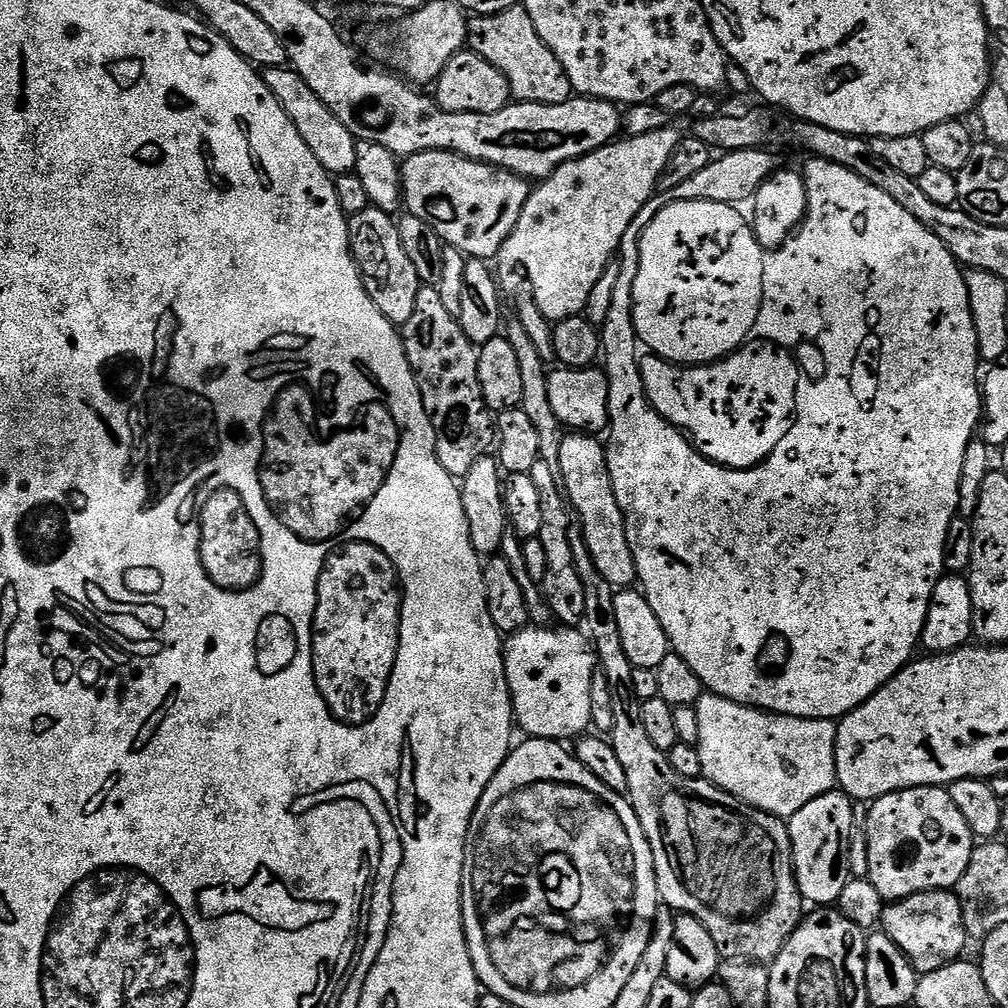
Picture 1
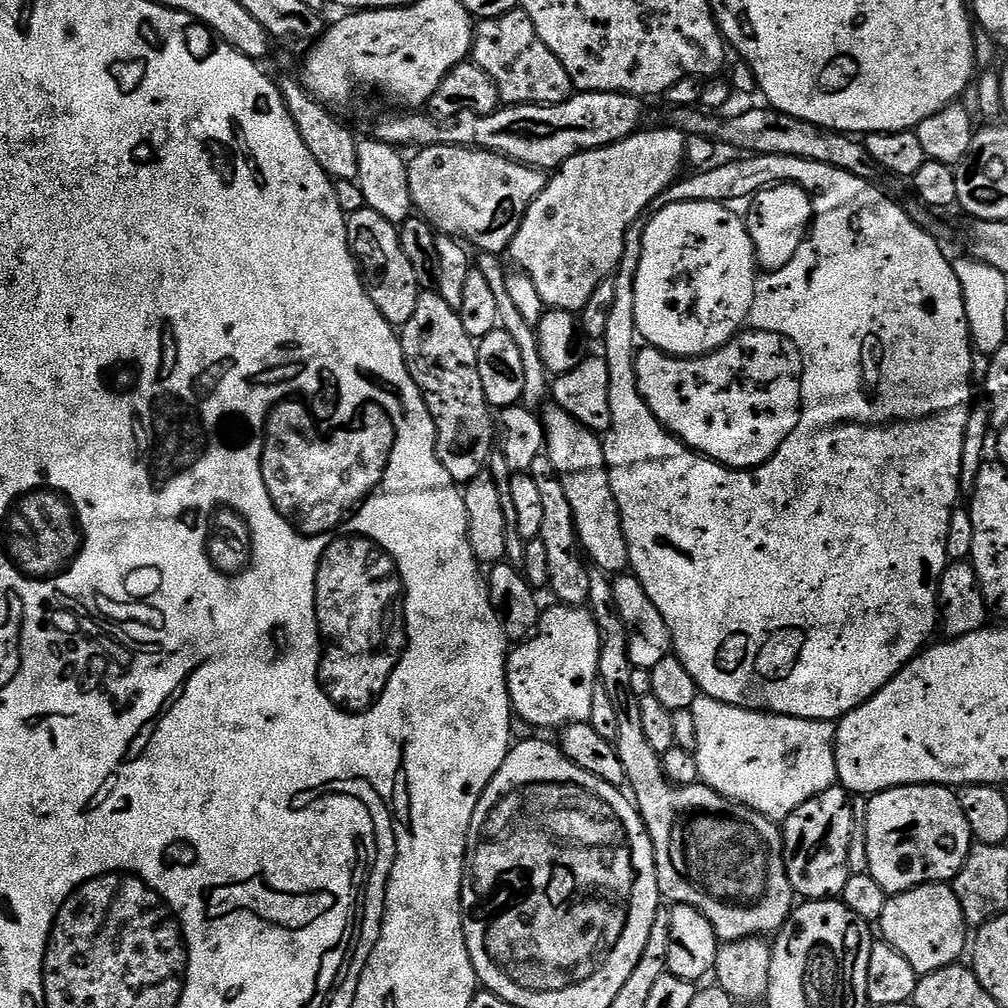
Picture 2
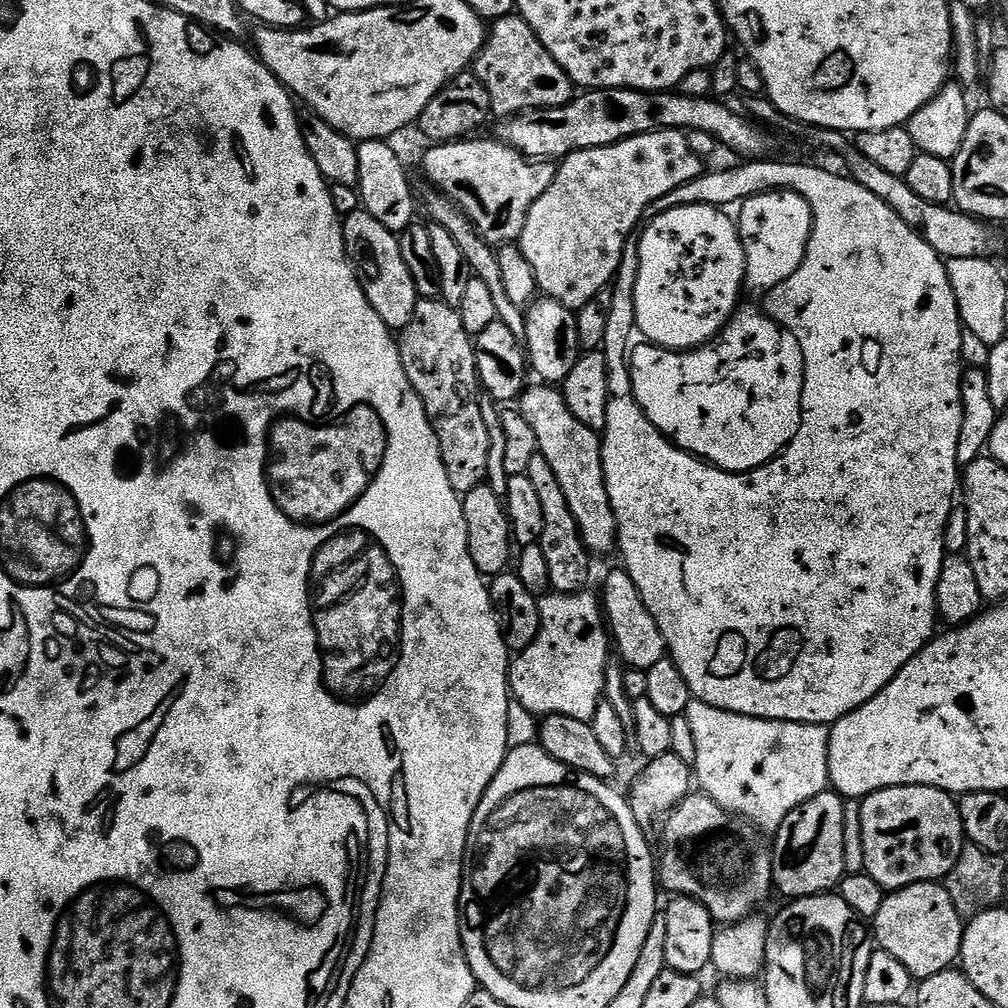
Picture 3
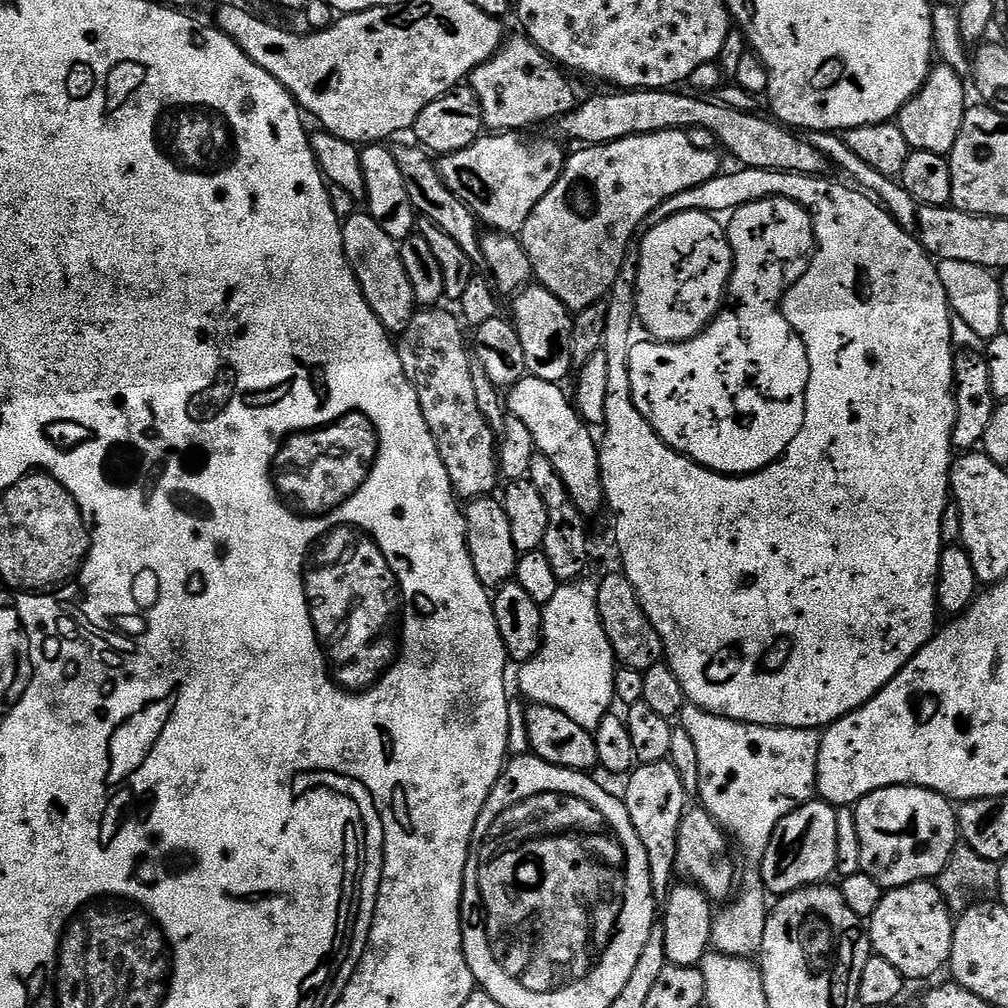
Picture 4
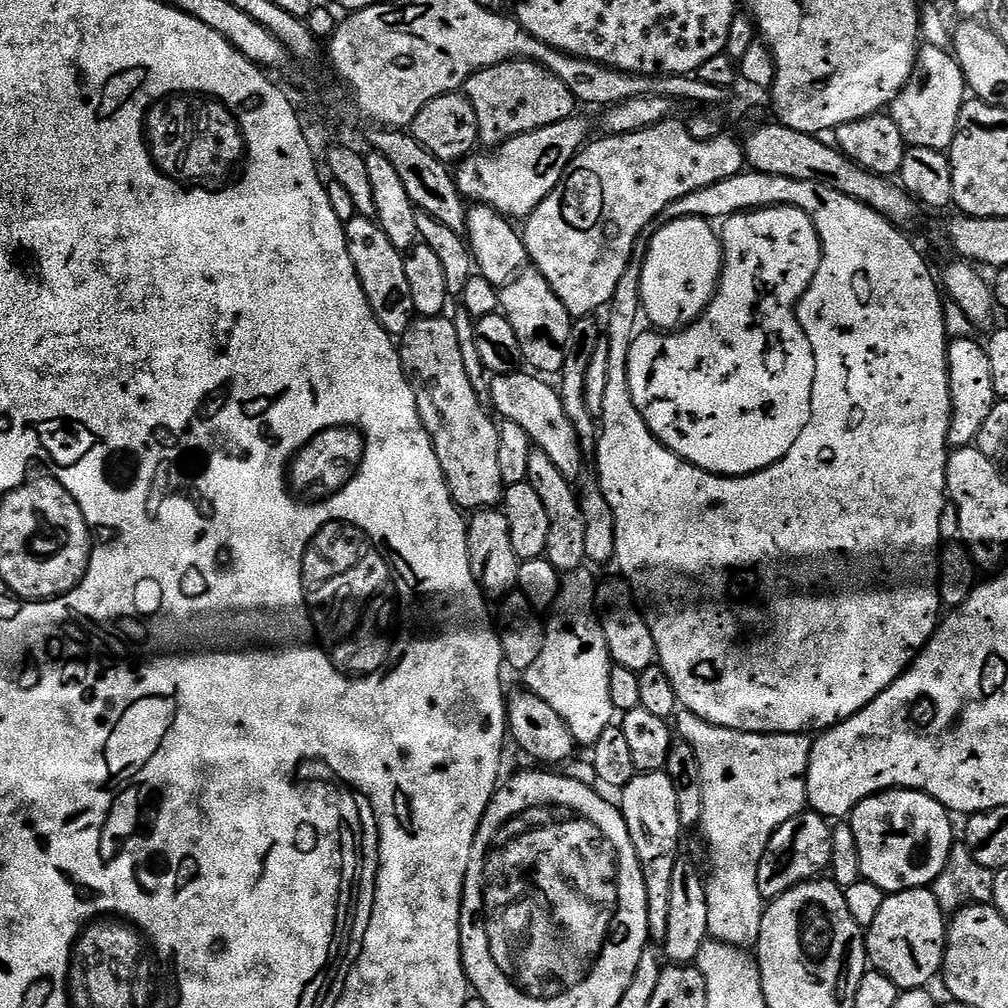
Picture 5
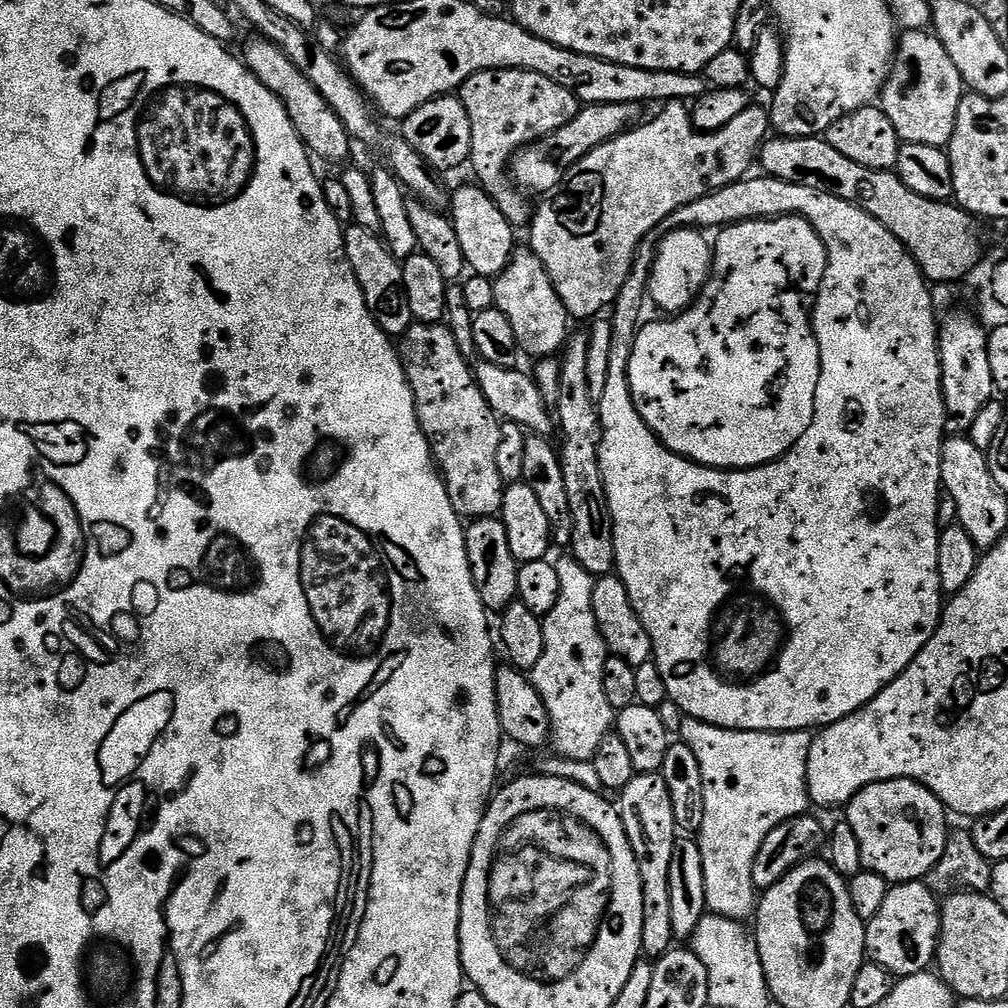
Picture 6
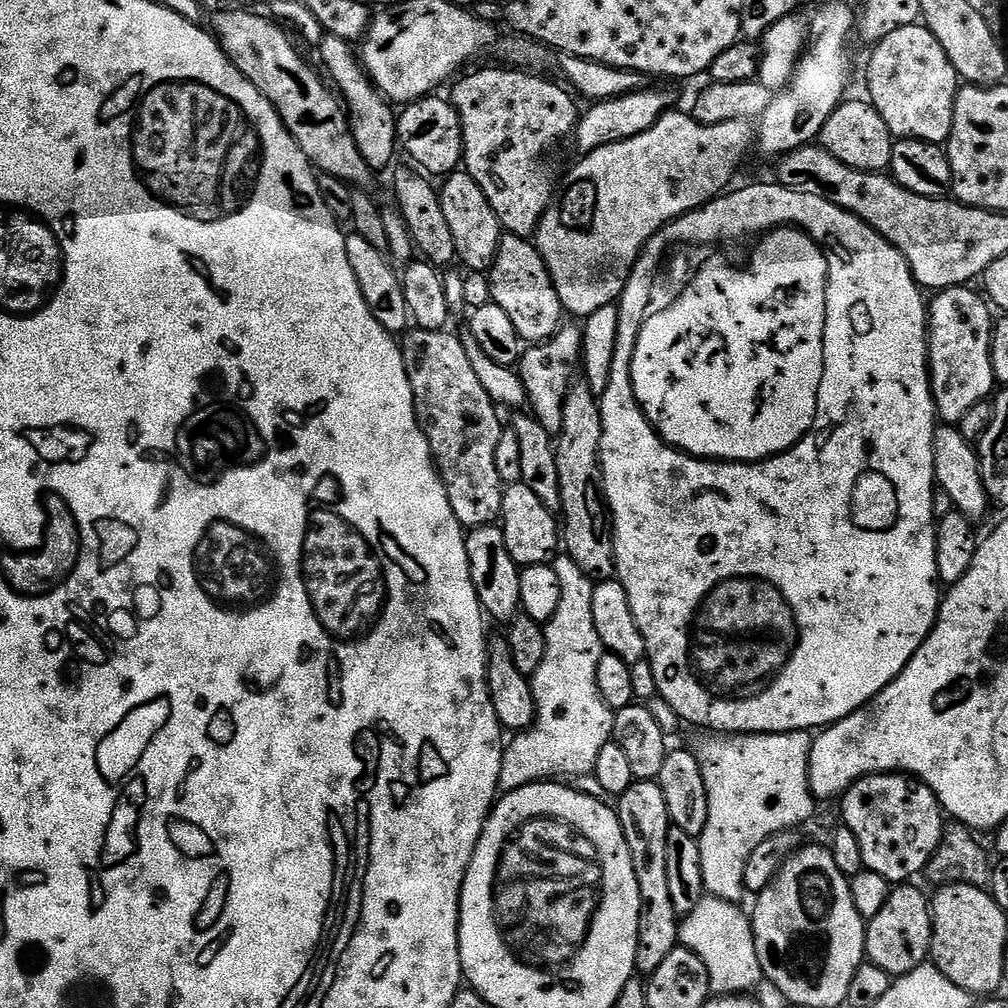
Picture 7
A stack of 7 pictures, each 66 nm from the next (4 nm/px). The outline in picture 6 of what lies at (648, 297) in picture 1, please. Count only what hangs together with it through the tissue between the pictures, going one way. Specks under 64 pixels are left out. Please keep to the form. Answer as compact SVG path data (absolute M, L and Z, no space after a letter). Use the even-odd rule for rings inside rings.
M680 229L670 232L657 245L655 261L652 264L654 280L648 280L648 291L654 292L654 298L662 302L659 311L665 317L677 317L684 309L691 306L703 290L711 266L713 245L709 237L697 229Z

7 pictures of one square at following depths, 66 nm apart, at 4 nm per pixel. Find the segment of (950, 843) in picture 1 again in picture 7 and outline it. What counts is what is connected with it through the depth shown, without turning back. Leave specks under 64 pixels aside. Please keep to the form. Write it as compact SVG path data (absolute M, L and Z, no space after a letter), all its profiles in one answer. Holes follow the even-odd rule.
M882 772L874 776L864 776L848 787L839 804L844 811L843 827L851 830L858 838L858 846L862 846L862 858L867 871L882 874L882 878L899 886L927 869L930 858L940 845L946 816L941 809L940 801L926 784L921 784L908 774Z

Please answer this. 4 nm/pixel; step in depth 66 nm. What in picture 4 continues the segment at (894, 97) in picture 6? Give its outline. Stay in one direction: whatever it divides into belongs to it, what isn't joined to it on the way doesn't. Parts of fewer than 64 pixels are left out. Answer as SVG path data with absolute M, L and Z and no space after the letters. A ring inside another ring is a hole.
M933 67L928 80L920 87L916 97L900 111L898 117L902 138L906 138L909 149L942 157L947 157L951 153L954 142L958 142L966 111L964 84L965 81L953 68Z

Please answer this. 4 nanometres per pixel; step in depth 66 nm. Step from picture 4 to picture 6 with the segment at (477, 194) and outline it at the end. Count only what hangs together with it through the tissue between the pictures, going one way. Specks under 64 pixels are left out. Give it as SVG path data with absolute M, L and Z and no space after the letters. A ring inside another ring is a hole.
M585 104L580 113L566 126L554 130L541 140L532 144L525 144L510 161L510 175L521 189L532 192L551 194L562 182L564 175L578 163L593 148L602 146L615 136L629 131L633 126L641 123L640 104Z

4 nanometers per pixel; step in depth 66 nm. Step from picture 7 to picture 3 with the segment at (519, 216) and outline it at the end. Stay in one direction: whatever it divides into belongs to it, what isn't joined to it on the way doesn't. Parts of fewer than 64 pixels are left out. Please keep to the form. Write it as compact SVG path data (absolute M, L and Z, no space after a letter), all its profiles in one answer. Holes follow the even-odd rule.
M518 14L491 21L484 47L474 61L474 75L482 82L482 86L486 86L490 94L492 116L496 118L566 106L574 98L574 85L566 70L554 62L550 50L542 46L538 34L534 34L534 30L530 30L528 23Z

